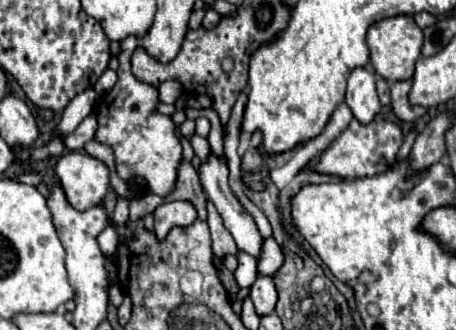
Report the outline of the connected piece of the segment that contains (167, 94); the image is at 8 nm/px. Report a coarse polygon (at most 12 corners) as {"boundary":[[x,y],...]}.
{"boundary":[[176,81],[158,87],[162,103],[174,103],[180,95]]}

